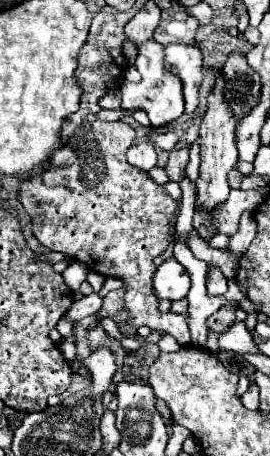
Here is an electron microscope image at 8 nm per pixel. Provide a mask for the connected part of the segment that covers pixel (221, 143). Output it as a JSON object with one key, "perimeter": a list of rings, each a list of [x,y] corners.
{"perimeter":[[[216,75],[216,83],[208,95],[208,109],[200,123],[200,173],[196,179],[198,185],[198,197],[196,197],[196,211],[194,211],[194,229],[198,235],[208,243],[218,233],[218,227],[212,221],[212,211],[228,199],[230,185],[228,185],[228,173],[238,161],[238,151],[234,143],[234,129],[236,129],[236,117],[230,111],[230,105],[224,101],[224,75]]]}

